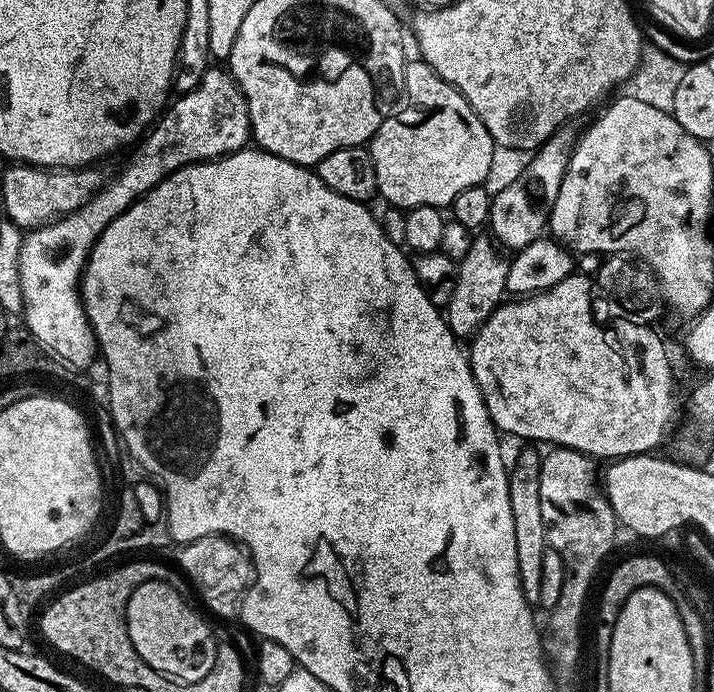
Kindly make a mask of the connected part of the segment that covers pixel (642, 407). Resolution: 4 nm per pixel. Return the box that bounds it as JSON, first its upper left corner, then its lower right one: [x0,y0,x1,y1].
[466,270,676,462]

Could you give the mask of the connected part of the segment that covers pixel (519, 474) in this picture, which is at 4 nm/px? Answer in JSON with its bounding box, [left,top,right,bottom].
[508,446,549,606]

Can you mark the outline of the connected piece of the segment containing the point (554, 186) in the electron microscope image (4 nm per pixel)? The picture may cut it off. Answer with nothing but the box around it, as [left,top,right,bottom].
[491,126,577,250]

